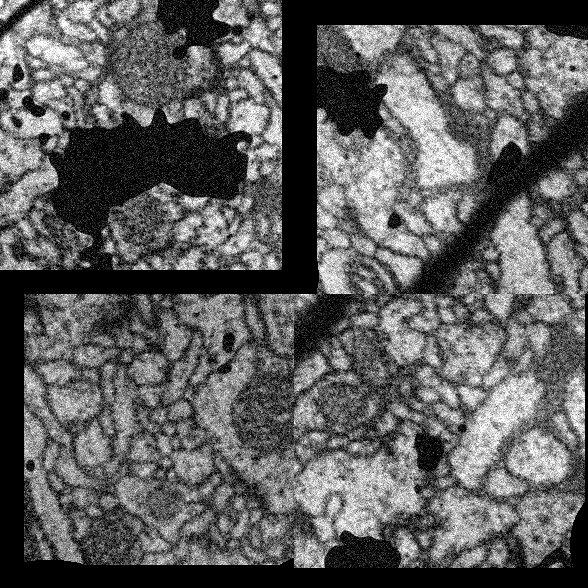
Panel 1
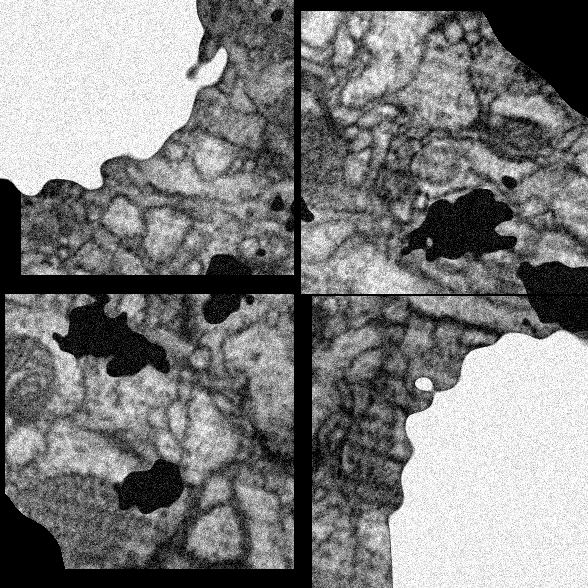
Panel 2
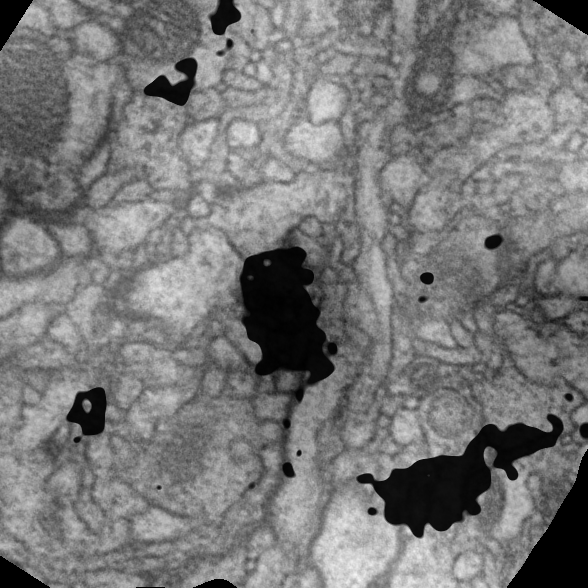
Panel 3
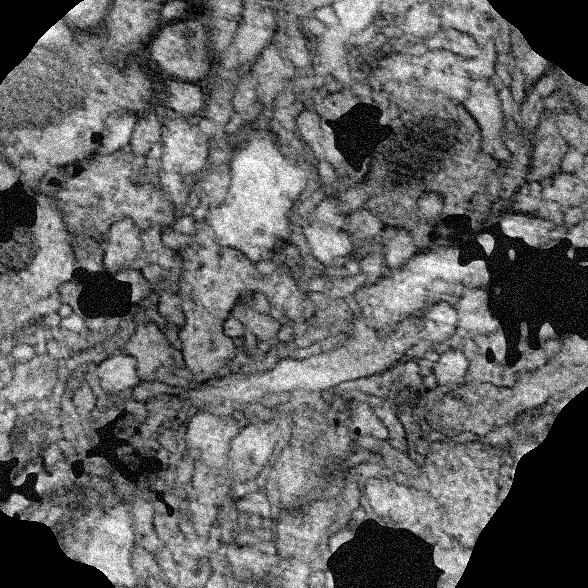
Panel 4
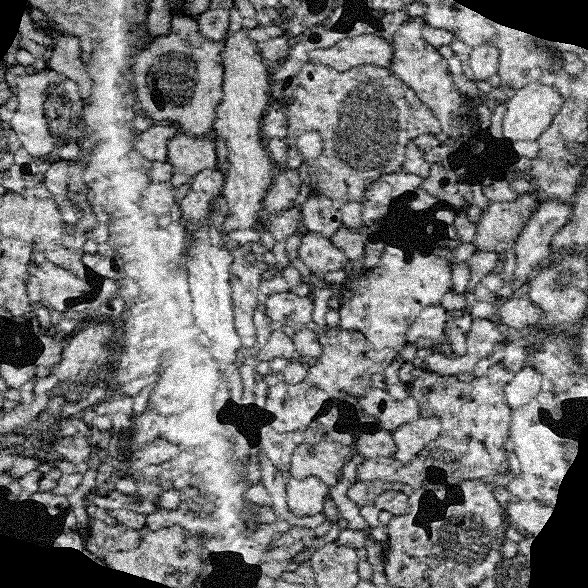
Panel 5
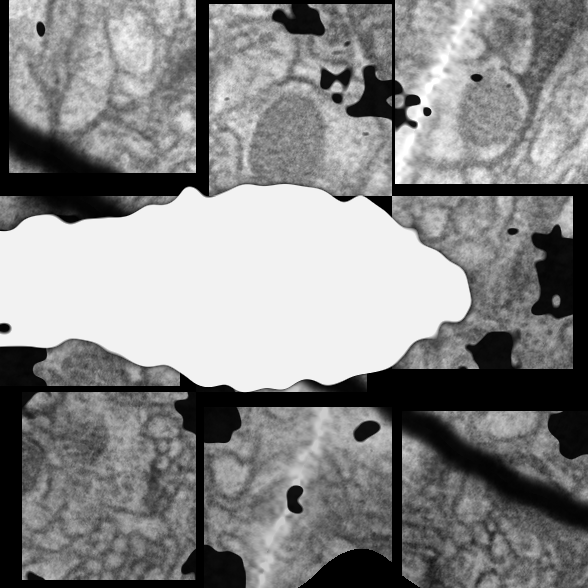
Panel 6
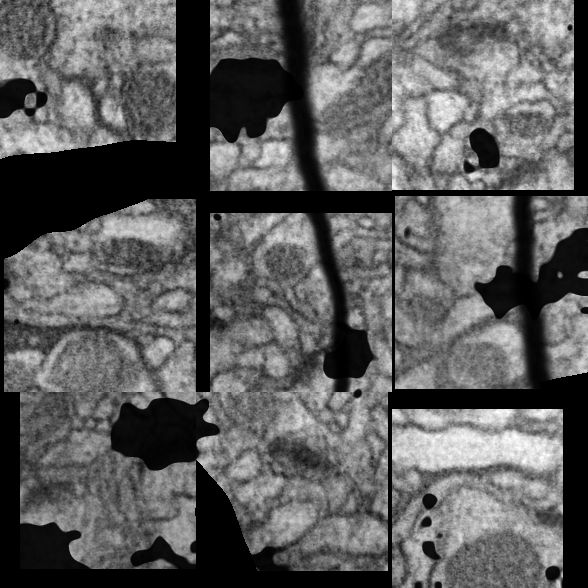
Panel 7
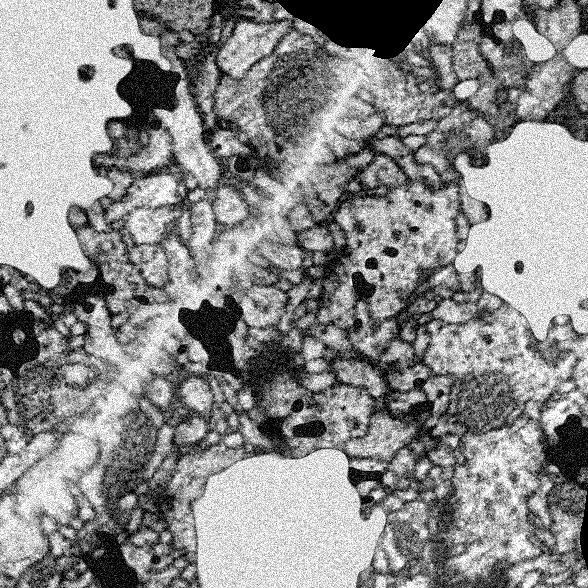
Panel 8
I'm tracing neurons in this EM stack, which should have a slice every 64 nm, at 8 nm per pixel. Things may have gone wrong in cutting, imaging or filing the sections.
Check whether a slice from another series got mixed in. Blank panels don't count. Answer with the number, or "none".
none

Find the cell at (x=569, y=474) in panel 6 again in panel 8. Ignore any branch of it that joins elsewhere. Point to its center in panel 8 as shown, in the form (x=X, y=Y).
(x=14, y=437)

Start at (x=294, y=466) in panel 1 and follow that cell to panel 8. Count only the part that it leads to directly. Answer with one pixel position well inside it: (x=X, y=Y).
(x=317, y=239)

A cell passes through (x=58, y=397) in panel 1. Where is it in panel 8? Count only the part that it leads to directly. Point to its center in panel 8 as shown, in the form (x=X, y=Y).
(x=386, y=435)

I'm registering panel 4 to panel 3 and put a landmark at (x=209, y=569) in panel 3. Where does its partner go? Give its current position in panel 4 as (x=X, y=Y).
(x=537, y=141)

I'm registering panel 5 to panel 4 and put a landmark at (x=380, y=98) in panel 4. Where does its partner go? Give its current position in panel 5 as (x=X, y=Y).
(x=431, y=139)

